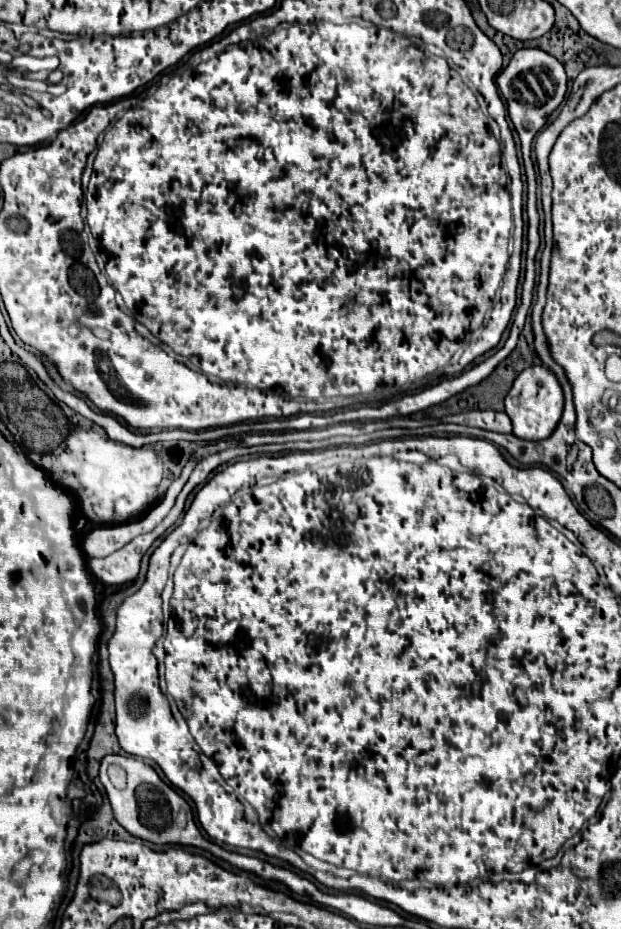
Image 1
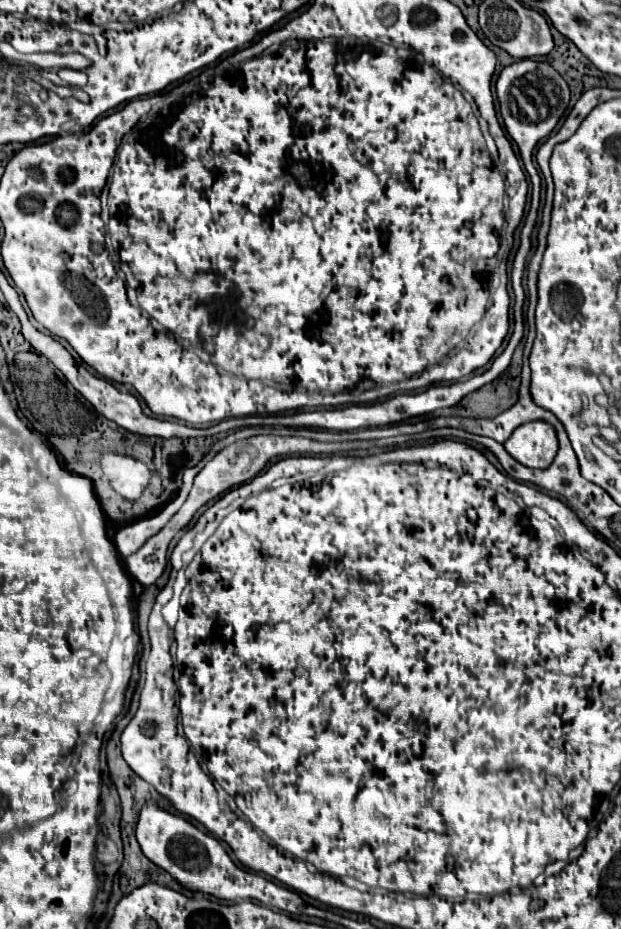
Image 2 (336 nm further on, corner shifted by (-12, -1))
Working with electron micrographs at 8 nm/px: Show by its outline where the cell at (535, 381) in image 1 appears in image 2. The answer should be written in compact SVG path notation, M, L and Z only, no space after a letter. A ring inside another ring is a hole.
M536 419L520 425L504 443L504 447L522 465L532 469L544 469L556 457L558 437L550 423Z

